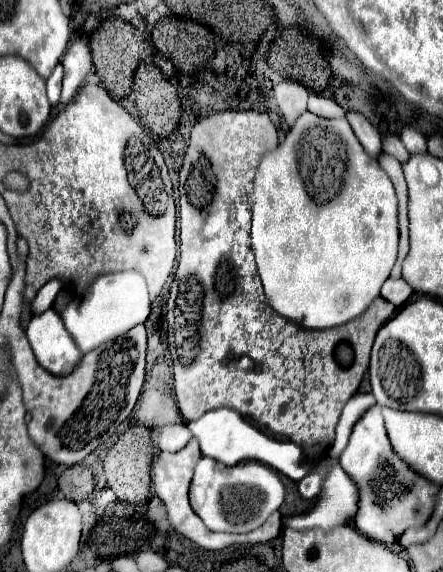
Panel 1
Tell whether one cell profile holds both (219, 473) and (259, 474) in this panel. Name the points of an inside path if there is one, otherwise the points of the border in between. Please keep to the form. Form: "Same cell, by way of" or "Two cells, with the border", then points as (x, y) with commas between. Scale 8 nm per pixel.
Same cell, by way of (237, 475)

